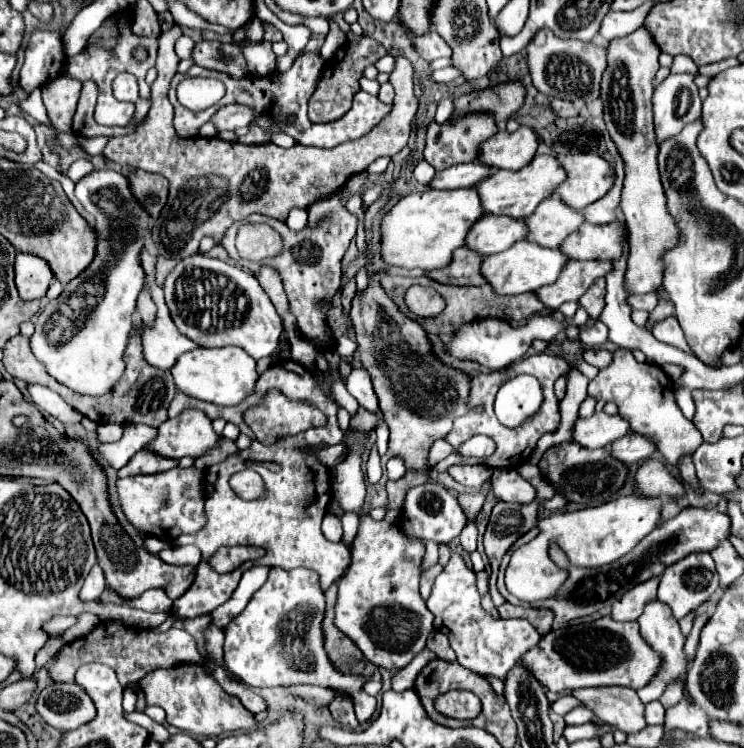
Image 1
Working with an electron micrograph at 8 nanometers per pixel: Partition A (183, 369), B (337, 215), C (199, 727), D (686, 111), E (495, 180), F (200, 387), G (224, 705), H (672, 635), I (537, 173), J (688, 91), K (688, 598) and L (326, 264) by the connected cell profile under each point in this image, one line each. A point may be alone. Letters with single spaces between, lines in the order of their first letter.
A F
B L
C G
D J
E I
H
K

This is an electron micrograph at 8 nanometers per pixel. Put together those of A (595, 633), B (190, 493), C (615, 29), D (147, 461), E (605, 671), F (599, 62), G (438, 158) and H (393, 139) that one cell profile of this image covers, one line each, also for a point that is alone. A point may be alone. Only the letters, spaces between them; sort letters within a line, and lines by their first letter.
A E
B
C
D
F
G
H

